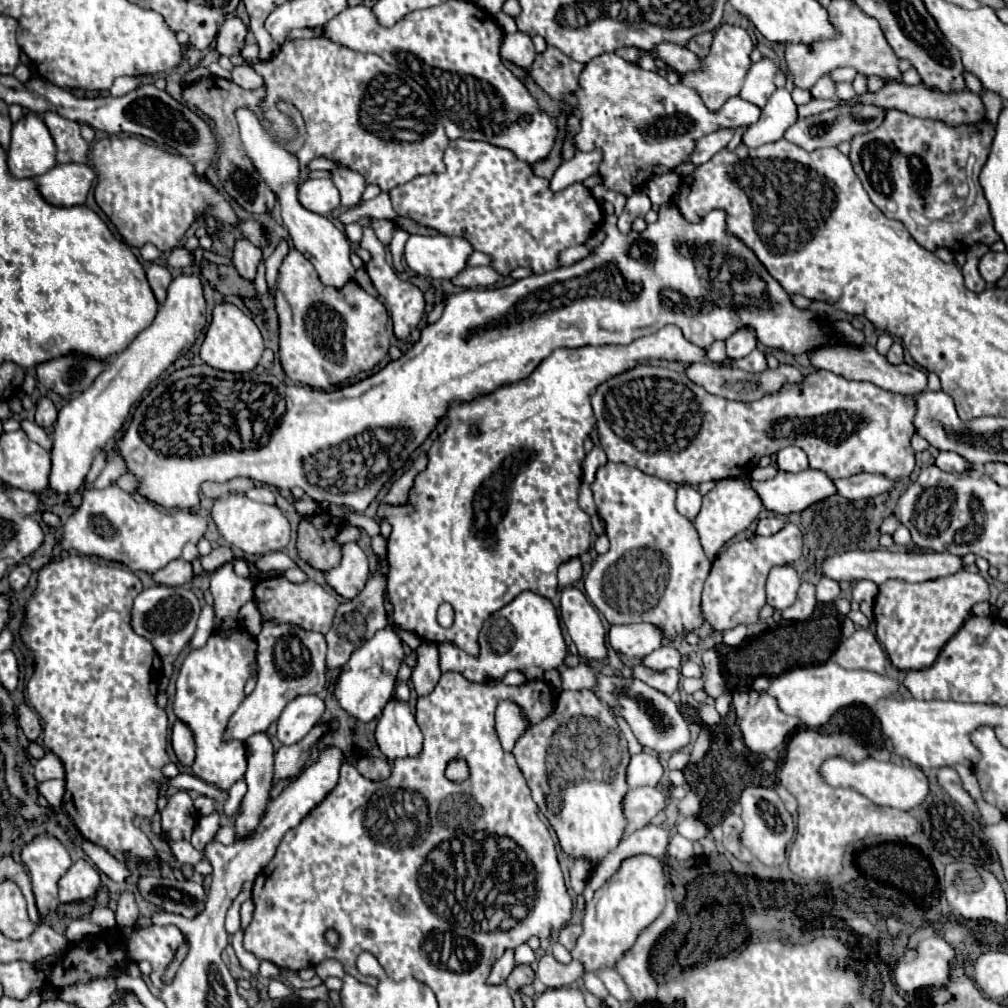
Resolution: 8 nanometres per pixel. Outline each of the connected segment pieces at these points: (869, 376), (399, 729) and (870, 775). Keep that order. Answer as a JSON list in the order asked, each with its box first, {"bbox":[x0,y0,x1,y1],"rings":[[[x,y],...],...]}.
[{"bbox":[808,345,926,395],"rings":[[[824,345],[824,349],[816,349],[816,351],[808,353],[808,357],[816,369],[826,369],[826,371],[842,375],[846,379],[870,381],[870,383],[874,383],[886,391],[892,391],[892,393],[912,395],[912,393],[920,393],[920,389],[926,389],[926,371],[920,371],[906,363],[890,365],[886,361],[886,357],[880,355],[870,345],[866,345],[864,349],[852,349],[850,345]]]},{"bbox":[376,699,422,761],"rings":[[[390,699],[376,725],[376,743],[380,751],[390,761],[418,757],[422,753],[422,741],[422,731],[408,703],[398,703]]]},{"bbox":[822,757,930,811],"rings":[[[834,757],[834,759],[824,761],[822,777],[834,787],[856,789],[862,795],[866,795],[870,801],[874,801],[876,805],[888,805],[888,807],[894,807],[900,811],[910,811],[910,809],[920,807],[930,791],[928,779],[922,773],[922,769],[918,769],[916,765],[898,765],[892,761],[866,759],[860,763],[850,763],[850,761],[844,761],[840,757]]]}]

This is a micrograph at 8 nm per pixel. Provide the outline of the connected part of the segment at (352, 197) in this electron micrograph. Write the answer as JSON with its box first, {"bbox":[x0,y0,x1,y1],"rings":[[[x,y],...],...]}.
{"bbox":[330,167,366,207],"rings":[[[336,167],[330,171],[332,173],[332,181],[340,191],[340,199],[344,207],[356,207],[362,199],[362,191],[366,187],[364,177],[360,177],[360,173],[346,169],[346,167]]]}

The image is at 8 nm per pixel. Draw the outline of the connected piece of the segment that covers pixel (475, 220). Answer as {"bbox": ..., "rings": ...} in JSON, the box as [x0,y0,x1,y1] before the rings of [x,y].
{"bbox":[390,141,602,275],"rings":[[[450,141],[444,153],[446,171],[440,175],[420,175],[390,191],[392,205],[398,215],[410,217],[422,225],[436,229],[442,235],[458,235],[472,243],[476,251],[488,253],[494,259],[494,269],[502,275],[510,275],[516,267],[530,267],[534,273],[546,273],[558,269],[558,253],[570,245],[582,245],[592,231],[600,227],[602,209],[592,193],[580,183],[570,185],[564,191],[552,193],[548,181],[532,177],[530,165],[518,161],[508,149],[500,149],[488,143],[476,141]]]}

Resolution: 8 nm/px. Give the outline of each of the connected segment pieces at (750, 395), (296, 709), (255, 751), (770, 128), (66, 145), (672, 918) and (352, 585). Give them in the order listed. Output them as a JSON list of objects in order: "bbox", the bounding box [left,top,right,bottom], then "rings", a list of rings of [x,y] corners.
[{"bbox":[686,363,804,401],"rings":[[[690,363],[686,367],[686,375],[690,381],[694,381],[696,385],[704,387],[708,393],[712,395],[718,395],[718,397],[724,397],[724,399],[736,399],[736,401],[756,401],[764,395],[770,395],[770,393],[776,393],[784,383],[800,383],[804,377],[802,373],[792,367],[792,365],[780,365],[778,371],[772,371],[772,369],[766,369],[764,373],[746,373],[738,367],[714,367],[710,363]]]},{"bbox":[278,695,324,745],"rings":[[[304,695],[290,701],[278,719],[278,741],[284,745],[298,743],[320,721],[324,701],[318,695]]]},{"bbox":[236,733,274,837],"rings":[[[254,733],[248,737],[246,757],[248,757],[248,771],[246,771],[246,785],[248,793],[242,799],[242,813],[236,819],[236,835],[246,837],[256,829],[264,809],[268,805],[268,795],[272,789],[272,763],[274,763],[274,749],[266,733]]]},{"bbox":[742,89,798,149],"rings":[[[776,89],[774,95],[768,99],[768,103],[762,109],[762,115],[758,123],[746,127],[742,135],[742,143],[750,149],[772,143],[782,139],[784,131],[798,119],[796,105],[790,97],[790,91]]]},{"bbox":[42,111,88,163],"rings":[[[46,111],[42,119],[56,143],[56,161],[58,163],[86,163],[88,143],[80,135],[80,123],[70,121],[54,111]]]},{"bbox":[616,899,678,1003],"rings":[[[670,899],[662,915],[652,925],[648,925],[648,929],[644,929],[644,933],[636,939],[636,945],[620,959],[620,965],[616,967],[616,971],[624,977],[632,997],[638,1003],[656,999],[656,981],[650,973],[650,951],[656,939],[676,921],[678,921],[678,905]]]},{"bbox":[326,543,370,599],"rings":[[[346,543],[342,547],[340,565],[326,573],[326,581],[338,595],[342,595],[344,599],[352,599],[364,589],[368,573],[370,565],[366,553],[356,543]]]}]

